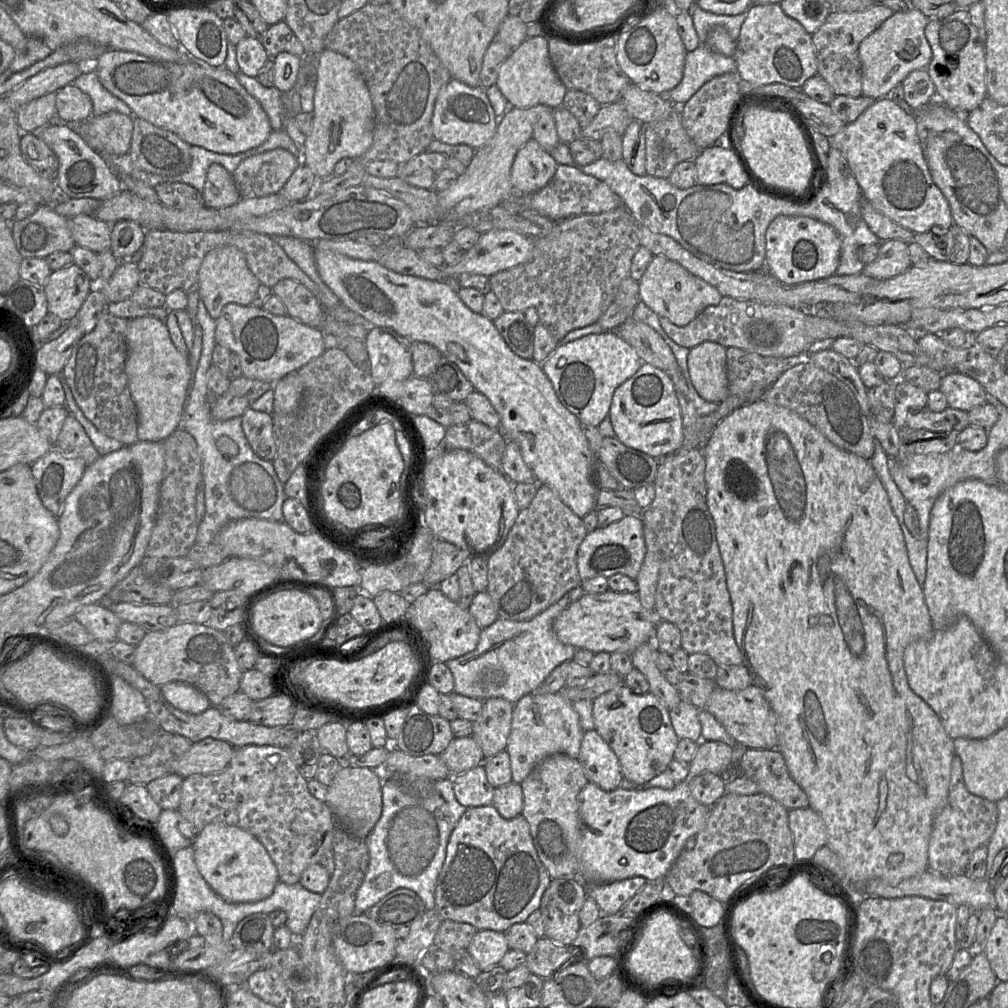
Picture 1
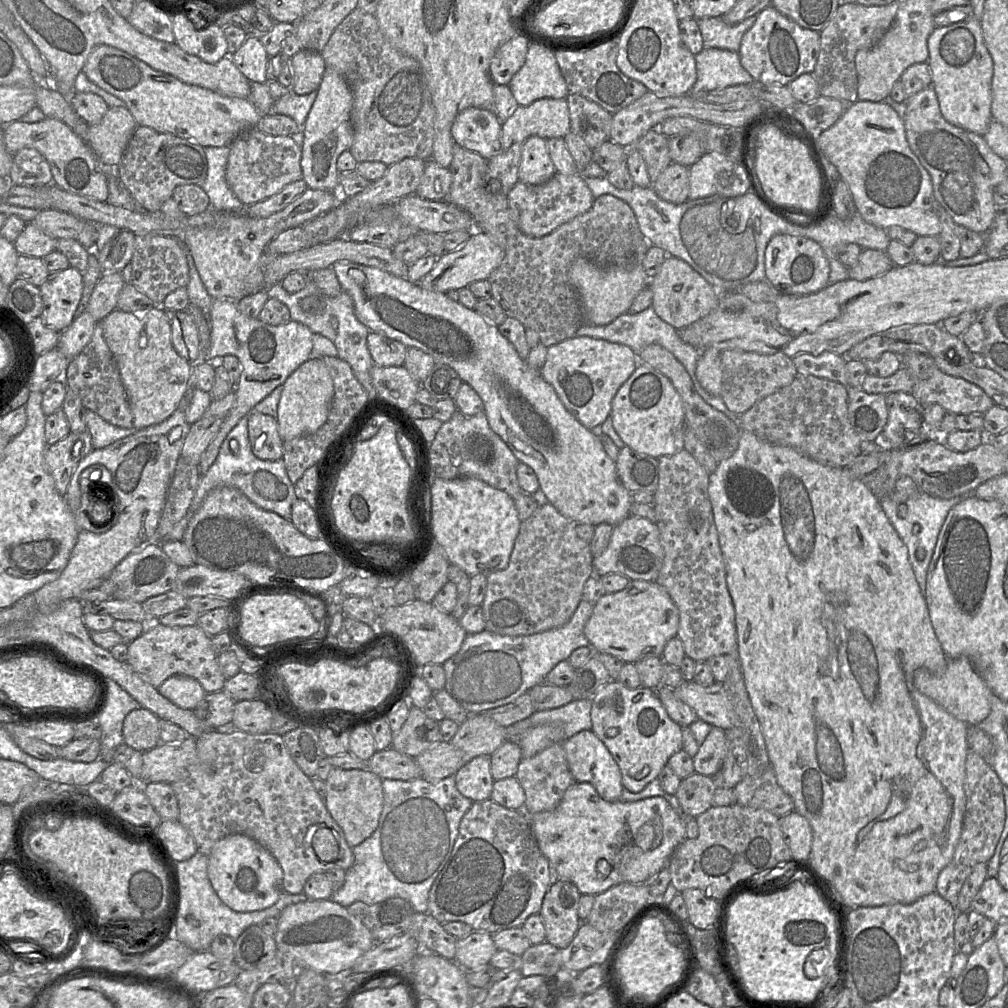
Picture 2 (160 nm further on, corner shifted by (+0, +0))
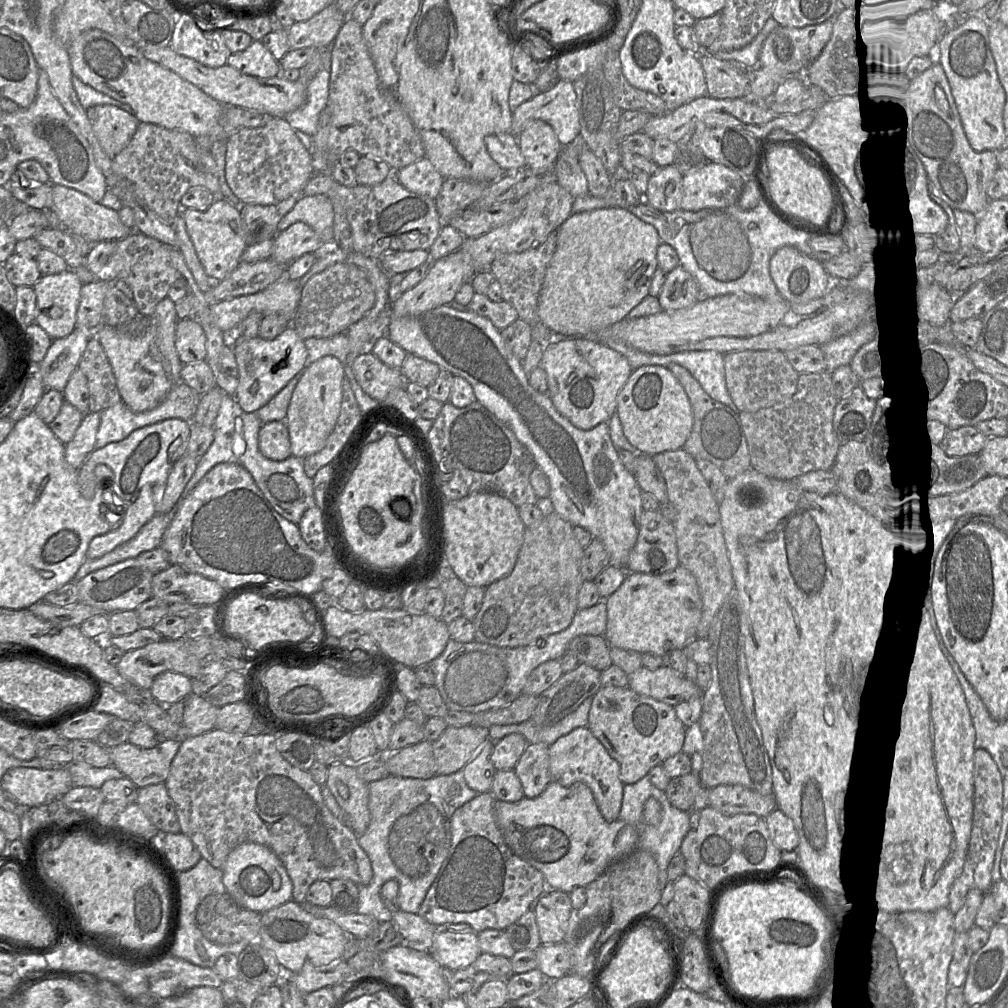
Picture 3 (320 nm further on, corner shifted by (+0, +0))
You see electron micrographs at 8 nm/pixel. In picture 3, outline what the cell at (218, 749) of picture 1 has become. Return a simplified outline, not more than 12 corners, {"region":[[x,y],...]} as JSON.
{"region":[[181,740],[110,748],[112,765],[138,788],[164,783]]}

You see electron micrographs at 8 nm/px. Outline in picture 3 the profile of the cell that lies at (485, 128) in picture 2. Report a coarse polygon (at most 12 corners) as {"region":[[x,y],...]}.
{"region":[[488,135],[487,151],[504,172],[526,168],[517,137]]}

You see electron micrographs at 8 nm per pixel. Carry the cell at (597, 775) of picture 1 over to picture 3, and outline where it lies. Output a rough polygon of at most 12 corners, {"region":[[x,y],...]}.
{"region":[[588,727],[549,746],[551,782],[581,782],[618,820],[620,765]]}

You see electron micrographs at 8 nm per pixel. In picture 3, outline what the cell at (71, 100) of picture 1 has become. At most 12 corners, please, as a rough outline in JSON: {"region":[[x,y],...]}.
{"region":[[113,105],[86,109],[103,151],[113,159],[139,121]]}

